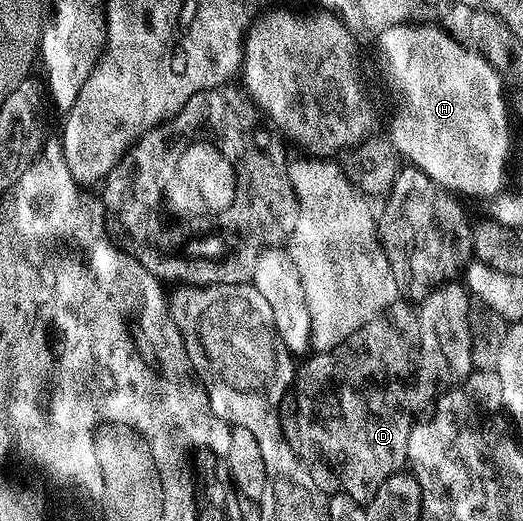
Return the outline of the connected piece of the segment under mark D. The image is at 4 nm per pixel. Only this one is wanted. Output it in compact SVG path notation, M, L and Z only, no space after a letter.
M403 300L394 301L392 306L385 307L385 313L380 314L375 320L368 322L363 328L359 328L347 340L343 340L335 348L313 352L304 359L305 363L297 370L297 379L293 382L293 395L285 406L285 411L280 411L281 430L285 435L286 442L297 455L300 465L309 469L309 478L321 490L326 490L326 495L346 494L351 496L358 504L364 504L379 492L379 484L387 480L391 475L398 473L406 465L405 452L407 450L407 436L411 432L415 418L405 411L410 405L410 400L405 395L410 383L415 377L415 351L418 349L417 340L417 316L414 307L408 306Z

